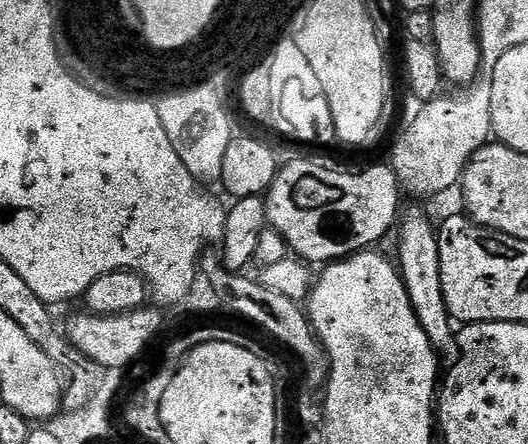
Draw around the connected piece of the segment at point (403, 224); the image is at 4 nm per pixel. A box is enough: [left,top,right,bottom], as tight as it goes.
[397,206,459,369]

